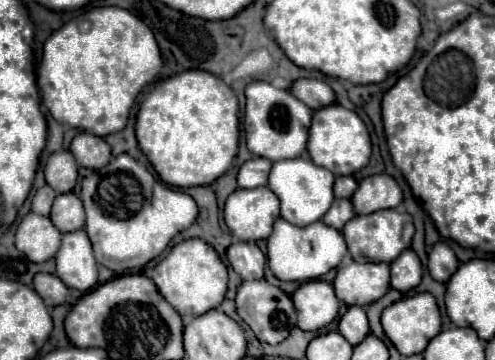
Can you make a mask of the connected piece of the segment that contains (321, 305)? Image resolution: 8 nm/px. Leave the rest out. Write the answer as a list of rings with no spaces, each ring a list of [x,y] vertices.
[[[306,281],[292,295],[298,313],[298,327],[302,331],[318,331],[330,325],[338,315],[338,299],[334,287],[326,281]]]

